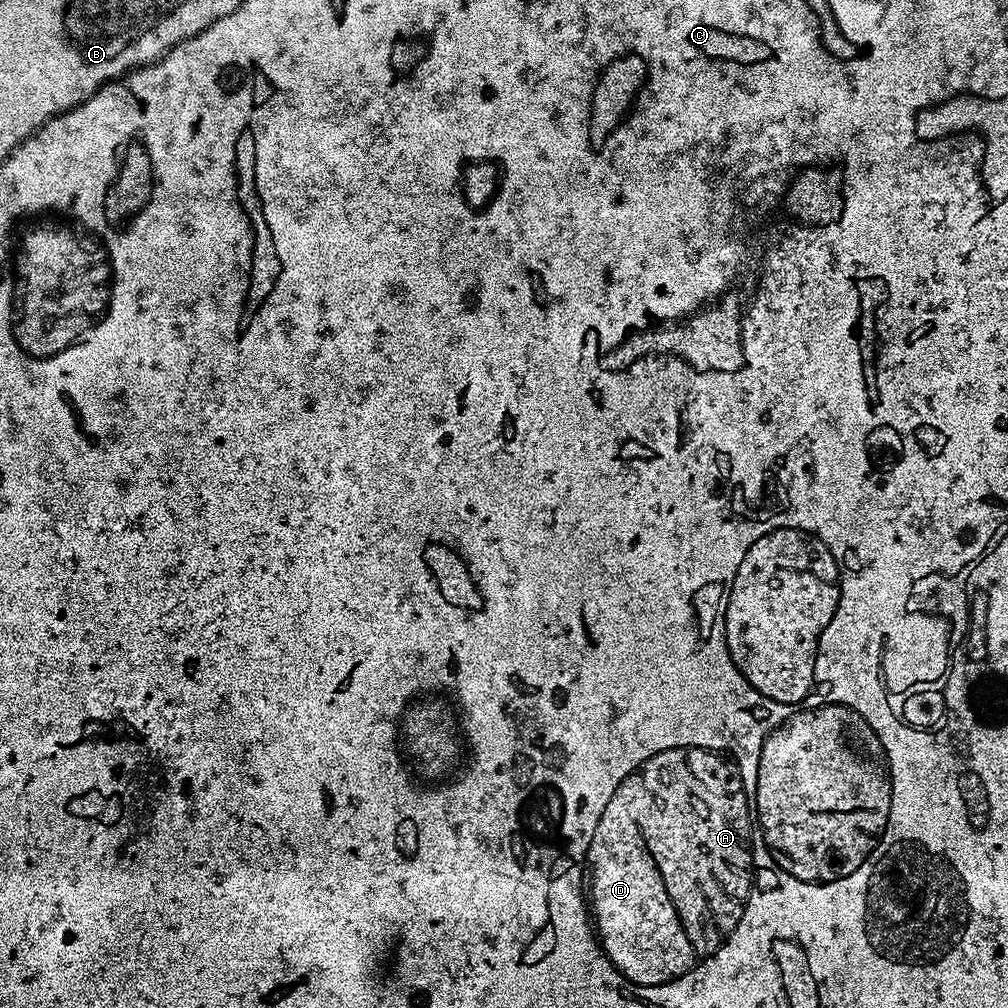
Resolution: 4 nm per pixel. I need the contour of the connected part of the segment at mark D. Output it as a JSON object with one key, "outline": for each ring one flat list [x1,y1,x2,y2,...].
{"outline":[[628,784,616,792,616,800,608,806,604,820,600,820,600,828,595,832,588,847,592,852,592,866,596,868,596,900,590,908,601,948,615,968,635,984,662,985,677,980,698,962,698,952,691,946,678,906,667,893,662,876,649,860,640,836,636,834,636,825,628,816]]}

